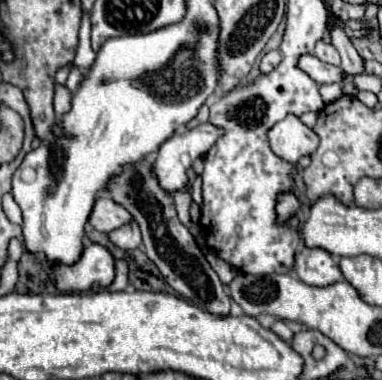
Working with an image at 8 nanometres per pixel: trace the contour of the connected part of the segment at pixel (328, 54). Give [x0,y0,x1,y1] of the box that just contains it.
[314,41,340,67]

